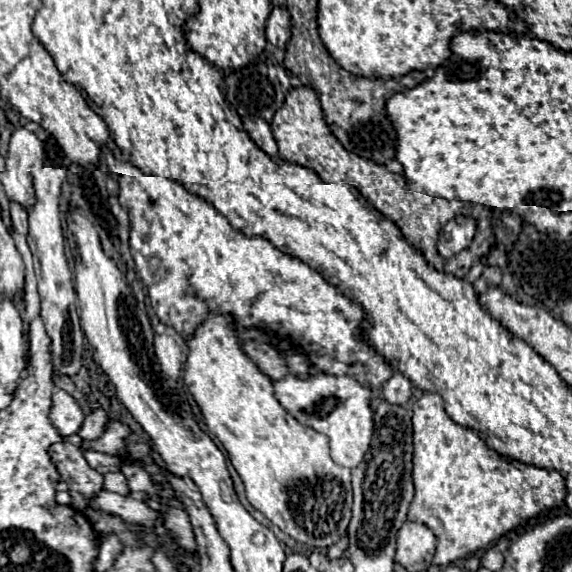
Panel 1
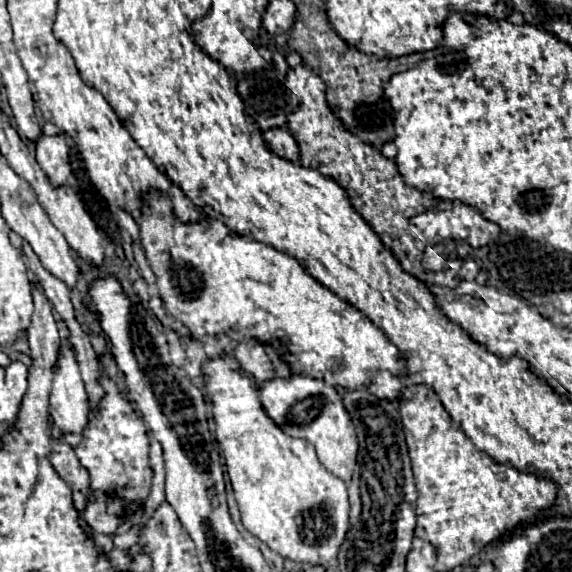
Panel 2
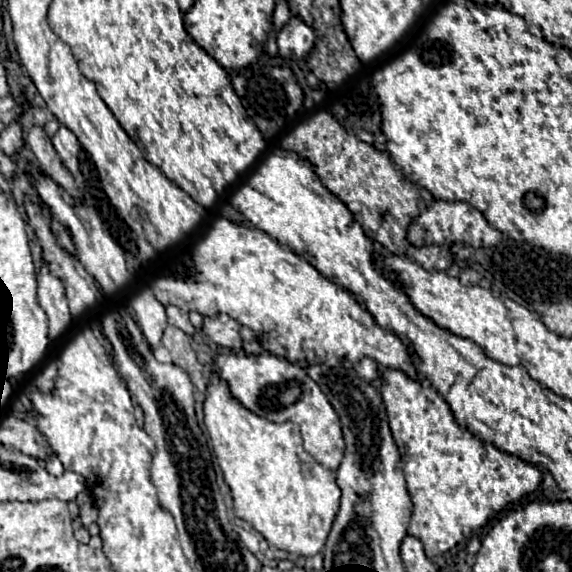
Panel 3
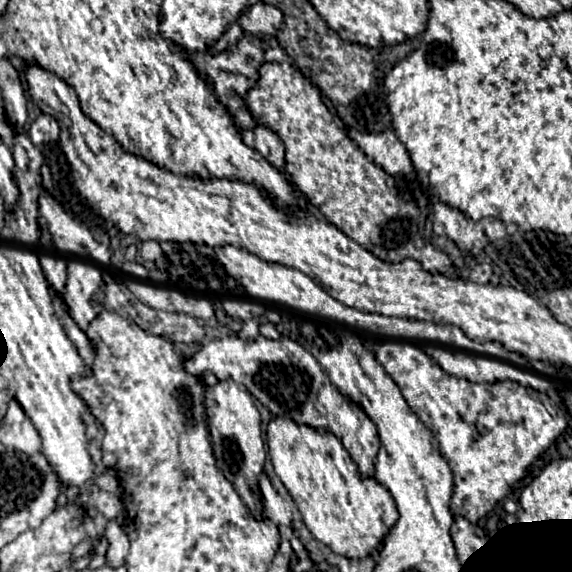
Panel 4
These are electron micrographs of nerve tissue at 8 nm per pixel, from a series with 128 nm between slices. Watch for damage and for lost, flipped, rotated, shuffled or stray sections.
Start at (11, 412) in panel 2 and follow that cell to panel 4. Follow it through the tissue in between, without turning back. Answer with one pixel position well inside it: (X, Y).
(16, 431)

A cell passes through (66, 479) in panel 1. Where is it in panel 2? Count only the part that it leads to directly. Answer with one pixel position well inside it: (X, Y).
(64, 461)

